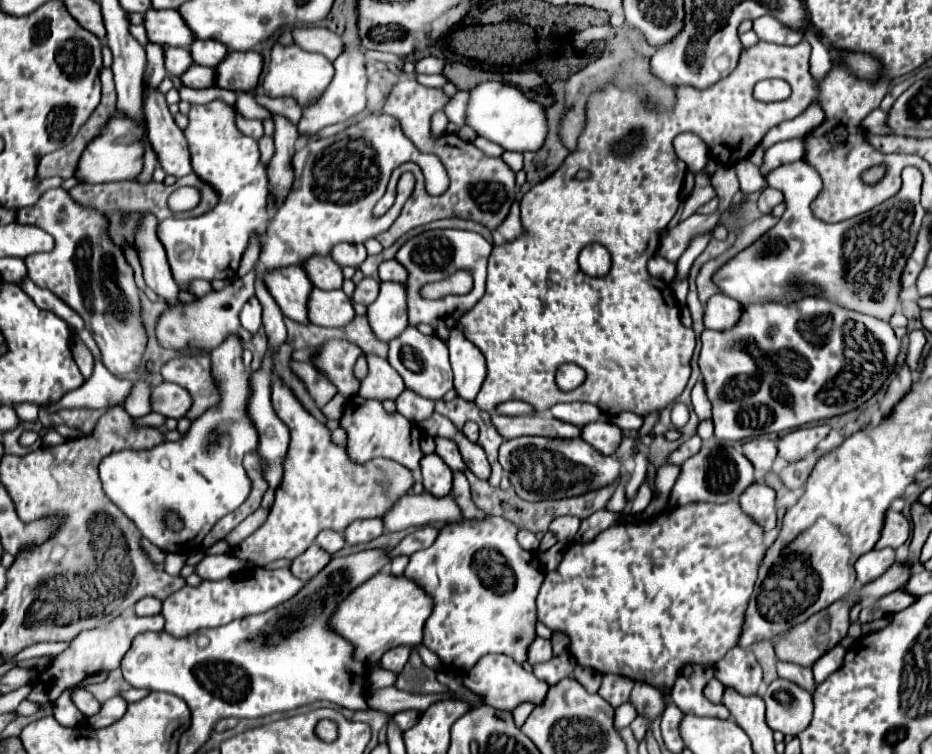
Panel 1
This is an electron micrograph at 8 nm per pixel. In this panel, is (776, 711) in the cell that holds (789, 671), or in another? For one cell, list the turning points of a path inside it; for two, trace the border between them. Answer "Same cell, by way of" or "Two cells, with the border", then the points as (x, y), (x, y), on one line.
Two cells, with the border (778, 678), (793, 681), (793, 683), (797, 683), (797, 685), (812, 692)

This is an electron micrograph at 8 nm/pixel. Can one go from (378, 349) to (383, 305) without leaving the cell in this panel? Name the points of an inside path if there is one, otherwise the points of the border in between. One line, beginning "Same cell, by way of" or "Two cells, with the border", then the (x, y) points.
Two cells, with the border (366, 306), (367, 319), (369, 322), (369, 327), (373, 332), (373, 335), (375, 335), (375, 337), (379, 341), (388, 344)

